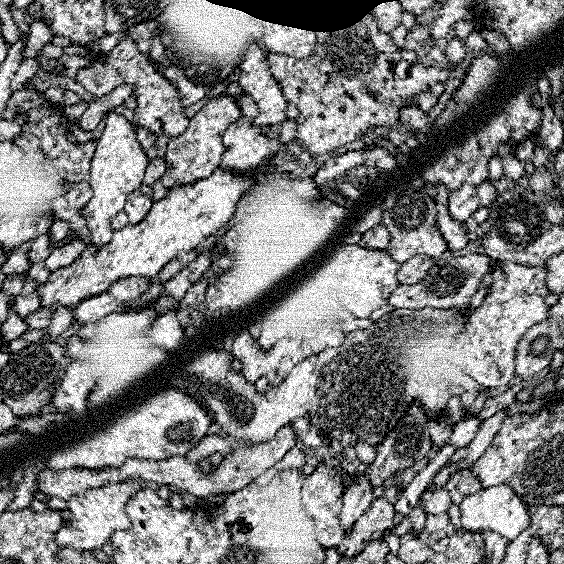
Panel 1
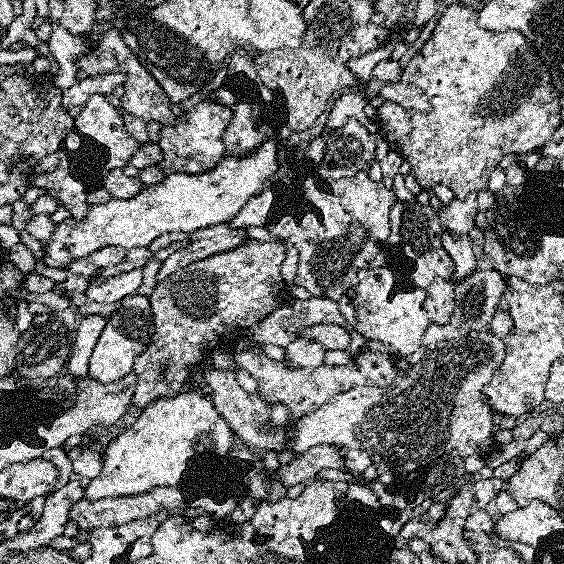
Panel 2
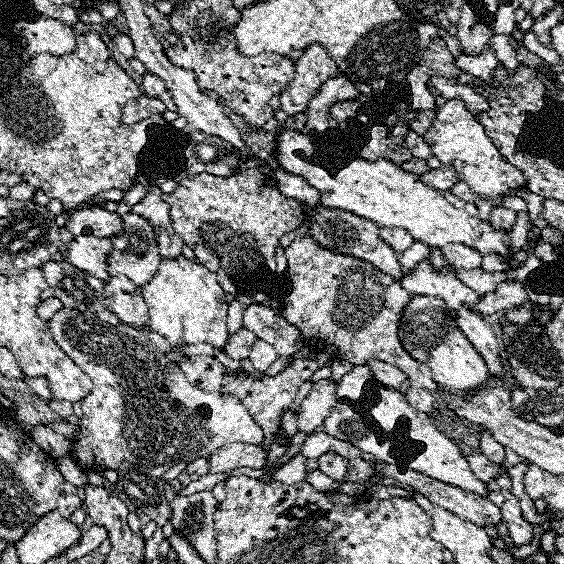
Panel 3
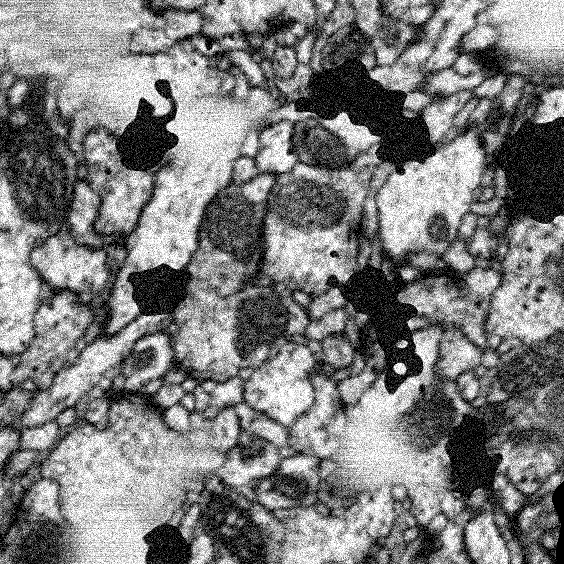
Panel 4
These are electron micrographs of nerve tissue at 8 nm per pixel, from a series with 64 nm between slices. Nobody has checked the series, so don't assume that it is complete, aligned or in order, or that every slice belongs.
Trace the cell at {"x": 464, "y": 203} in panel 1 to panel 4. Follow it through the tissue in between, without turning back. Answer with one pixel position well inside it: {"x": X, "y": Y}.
{"x": 226, "y": 430}

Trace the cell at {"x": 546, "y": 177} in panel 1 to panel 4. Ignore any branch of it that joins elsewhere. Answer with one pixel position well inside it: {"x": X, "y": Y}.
{"x": 201, "y": 552}

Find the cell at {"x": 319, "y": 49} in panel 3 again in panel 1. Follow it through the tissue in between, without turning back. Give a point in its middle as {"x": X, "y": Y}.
{"x": 254, "y": 78}

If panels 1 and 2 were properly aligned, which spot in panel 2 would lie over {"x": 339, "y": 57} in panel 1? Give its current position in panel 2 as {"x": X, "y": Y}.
{"x": 319, "y": 39}

